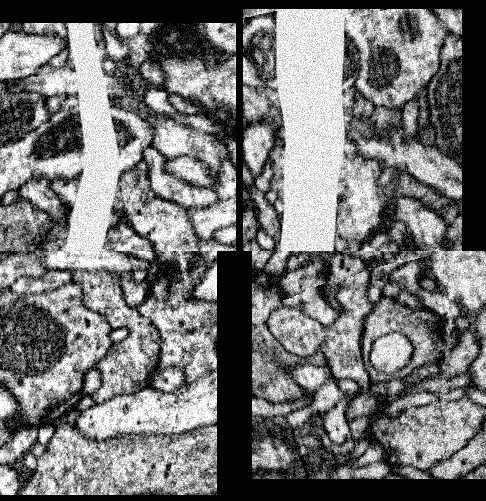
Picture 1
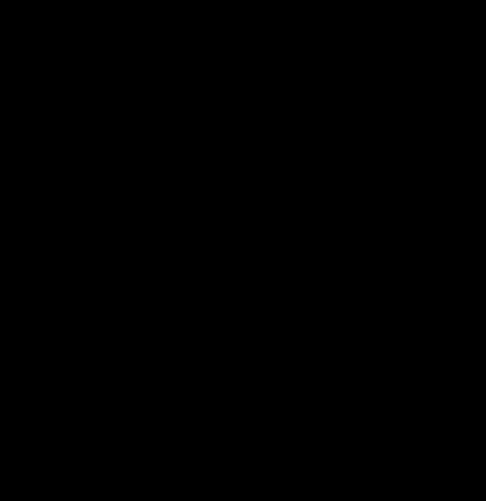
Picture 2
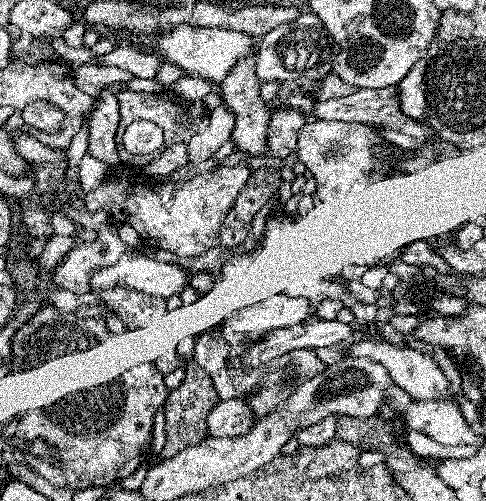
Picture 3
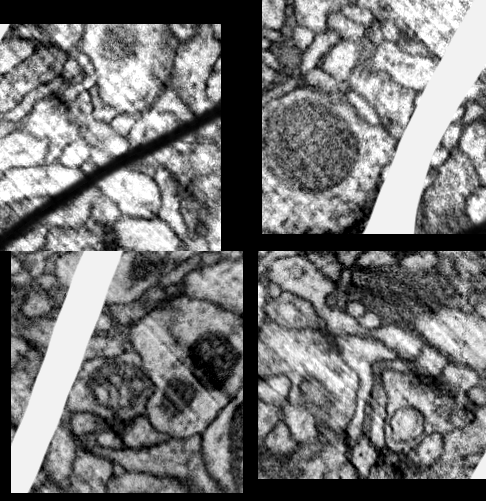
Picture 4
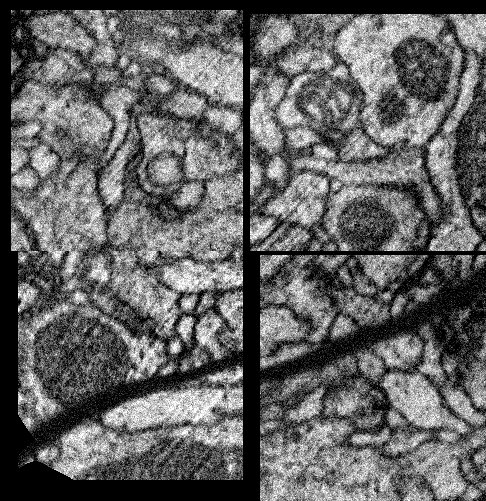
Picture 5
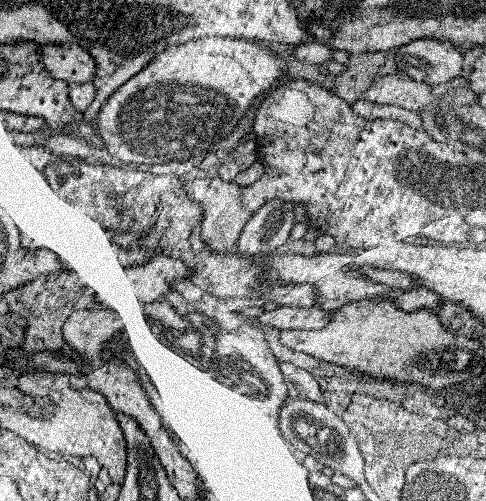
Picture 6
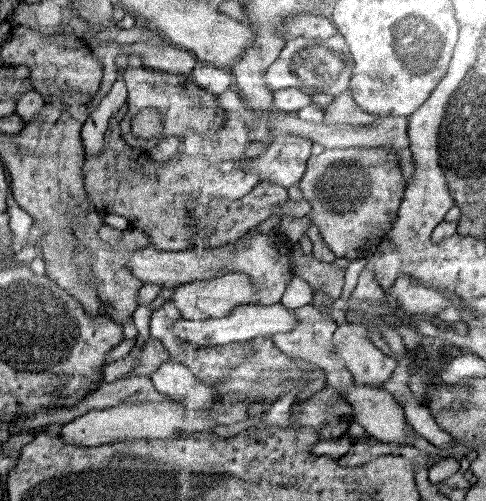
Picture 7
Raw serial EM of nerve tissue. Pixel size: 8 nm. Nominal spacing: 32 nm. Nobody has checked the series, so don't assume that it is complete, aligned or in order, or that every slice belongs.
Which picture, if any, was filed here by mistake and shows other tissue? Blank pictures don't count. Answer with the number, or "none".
6

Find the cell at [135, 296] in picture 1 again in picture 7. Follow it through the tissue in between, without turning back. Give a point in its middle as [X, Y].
[142, 317]

